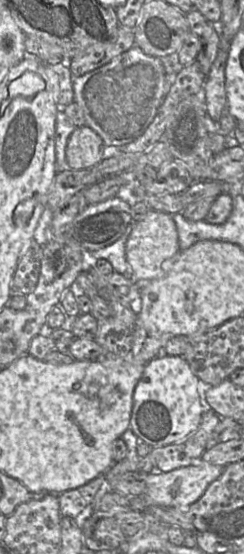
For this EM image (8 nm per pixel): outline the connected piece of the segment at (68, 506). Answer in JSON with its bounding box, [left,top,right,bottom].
[59,475,107,519]

